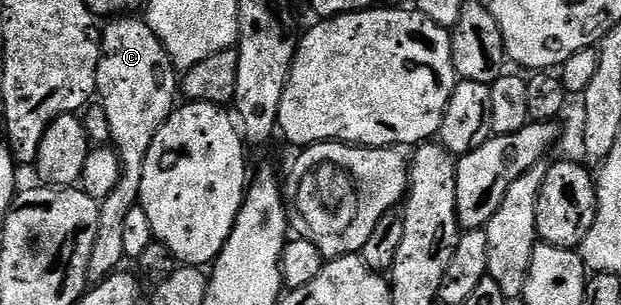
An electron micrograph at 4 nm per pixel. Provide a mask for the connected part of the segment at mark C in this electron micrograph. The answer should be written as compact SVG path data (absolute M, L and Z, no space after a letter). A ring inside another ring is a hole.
M114 16L102 30L102 59L96 72L97 97L112 127L110 142L118 153L122 165L120 180L106 198L101 199L98 211L100 224L92 256L88 260L87 279L91 283L103 282L111 274L119 273L121 262L127 261L124 252L124 219L140 202L140 180L144 176L144 160L156 132L170 119L176 109L174 94L180 90L180 74L164 44L157 39L145 17Z

